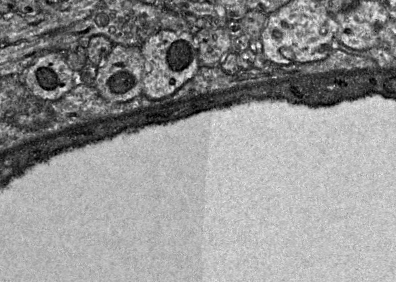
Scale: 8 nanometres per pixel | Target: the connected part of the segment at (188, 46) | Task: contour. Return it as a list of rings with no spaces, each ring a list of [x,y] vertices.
[[[160,30],[149,36],[140,46],[144,59],[142,95],[161,99],[173,94],[197,73],[200,63],[193,31]]]

